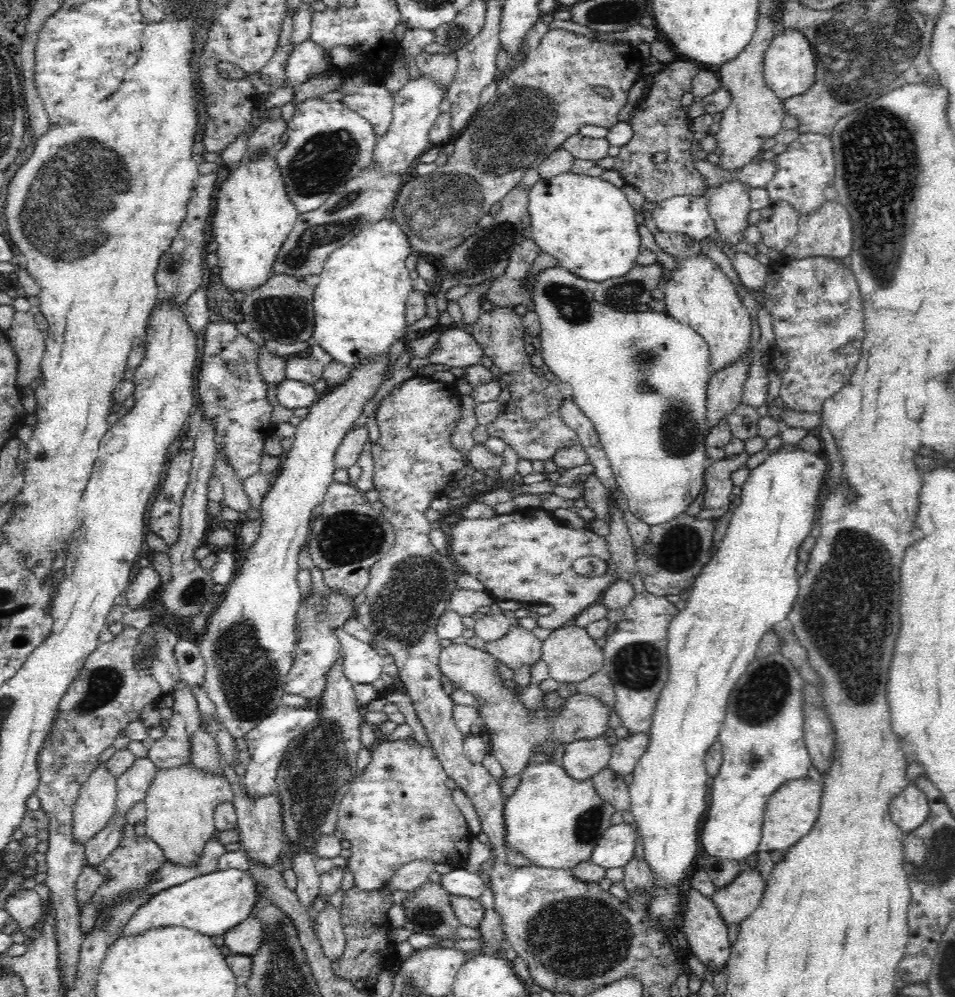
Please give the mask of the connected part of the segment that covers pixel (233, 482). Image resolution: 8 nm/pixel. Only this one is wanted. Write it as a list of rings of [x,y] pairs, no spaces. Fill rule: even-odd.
[[[216,448],[216,454],[214,454],[214,470],[224,485],[223,503],[244,517],[251,508],[248,494],[244,491],[243,482],[240,481],[234,469],[223,460],[223,452],[219,448]]]

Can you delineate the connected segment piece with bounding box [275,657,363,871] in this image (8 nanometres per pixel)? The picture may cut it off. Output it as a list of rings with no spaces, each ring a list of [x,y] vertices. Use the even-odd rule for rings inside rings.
[[[341,657],[336,660],[336,664],[332,666],[331,672],[327,675],[327,685],[318,698],[318,703],[317,720],[291,741],[286,756],[282,758],[282,765],[278,768],[275,780],[275,790],[279,791],[280,803],[282,803],[284,824],[284,846],[276,864],[281,871],[292,870],[294,858],[300,852],[308,852],[309,856],[318,860],[319,855],[315,851],[316,841],[320,837],[331,836],[336,832],[340,802],[348,792],[350,784],[360,774],[356,758],[358,751],[363,748],[360,741],[360,722],[363,720],[363,710],[355,699],[353,684],[344,674]]]

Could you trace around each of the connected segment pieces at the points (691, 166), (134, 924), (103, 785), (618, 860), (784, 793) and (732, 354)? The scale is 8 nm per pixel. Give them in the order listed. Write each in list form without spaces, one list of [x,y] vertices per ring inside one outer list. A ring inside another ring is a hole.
[[[685,60],[665,64],[662,70],[650,77],[644,96],[630,115],[629,124],[633,128],[633,138],[621,147],[615,158],[613,169],[620,172],[626,185],[633,186],[648,202],[660,202],[676,195],[710,195],[707,179],[696,170],[690,147],[694,143],[694,133],[686,124],[687,108],[680,101],[684,92],[691,90],[693,79],[704,68],[697,62]],[[666,153],[667,160],[656,164],[652,156]]]
[[[229,868],[212,871],[160,890],[138,907],[120,934],[133,935],[149,927],[183,926],[202,934],[220,936],[252,915],[258,900],[259,883],[250,870]]]
[[[98,766],[79,790],[79,797],[73,808],[72,836],[80,845],[106,828],[116,812],[119,796],[117,779],[104,766]]]
[[[624,822],[612,825],[601,835],[596,846],[593,846],[588,861],[606,870],[624,866],[634,857],[638,837],[636,826],[632,827]]]
[[[808,776],[784,782],[779,789],[776,789],[767,802],[758,851],[787,850],[810,833],[820,814],[822,794],[822,781],[814,781]]]
[[[696,254],[678,260],[663,292],[666,294],[666,312],[678,322],[692,327],[708,343],[708,366],[712,374],[745,354],[750,342],[752,318],[742,304],[742,299],[736,296],[736,286],[732,284],[732,280],[709,257]]]

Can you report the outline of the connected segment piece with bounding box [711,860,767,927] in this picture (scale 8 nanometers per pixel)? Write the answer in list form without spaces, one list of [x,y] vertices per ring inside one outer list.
[[[744,860],[740,863],[743,868],[738,876],[730,884],[717,888],[711,896],[728,927],[730,924],[740,924],[756,910],[767,885],[756,867],[747,866]]]

